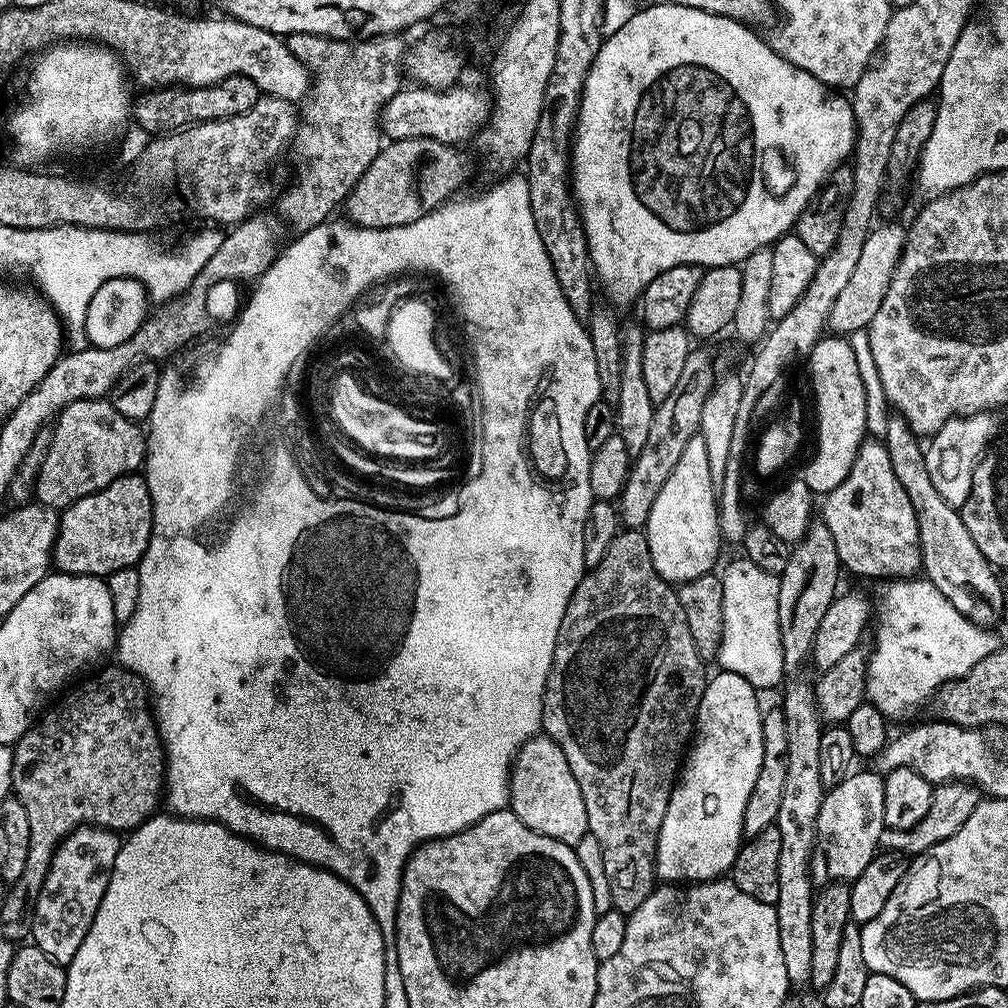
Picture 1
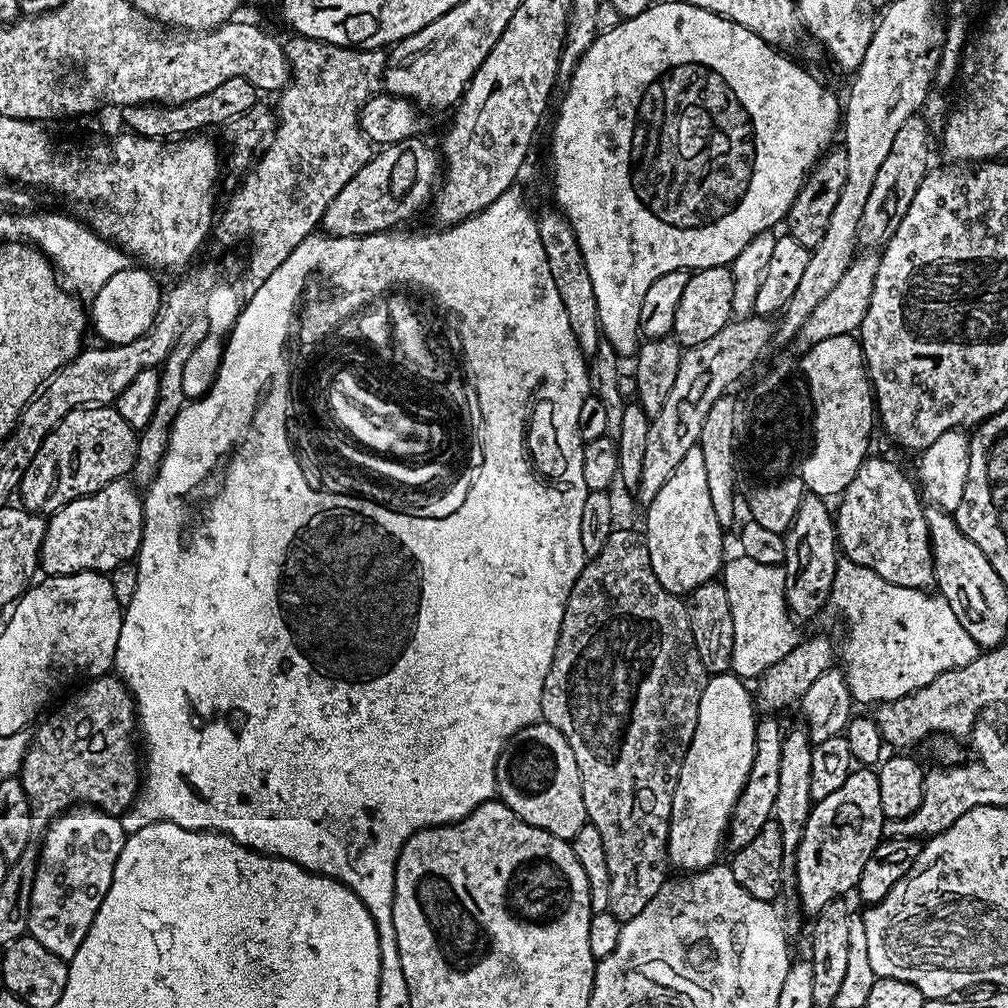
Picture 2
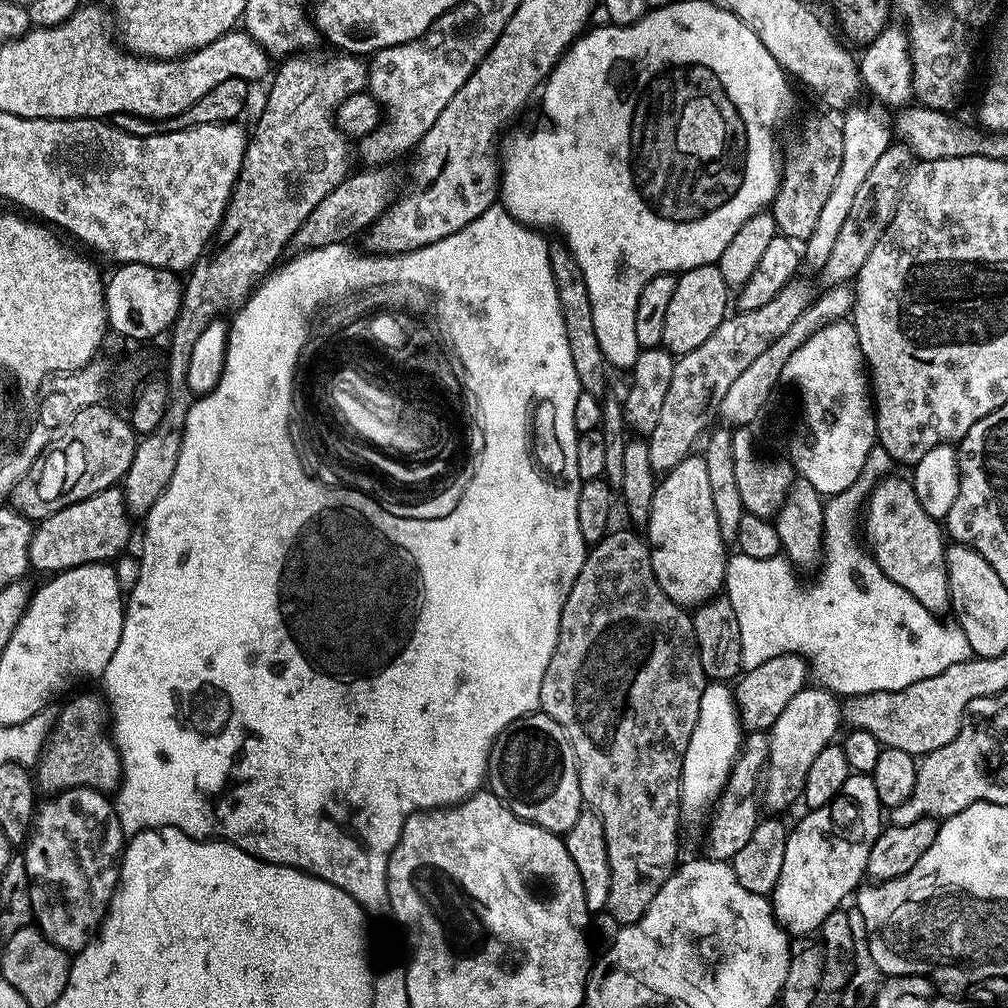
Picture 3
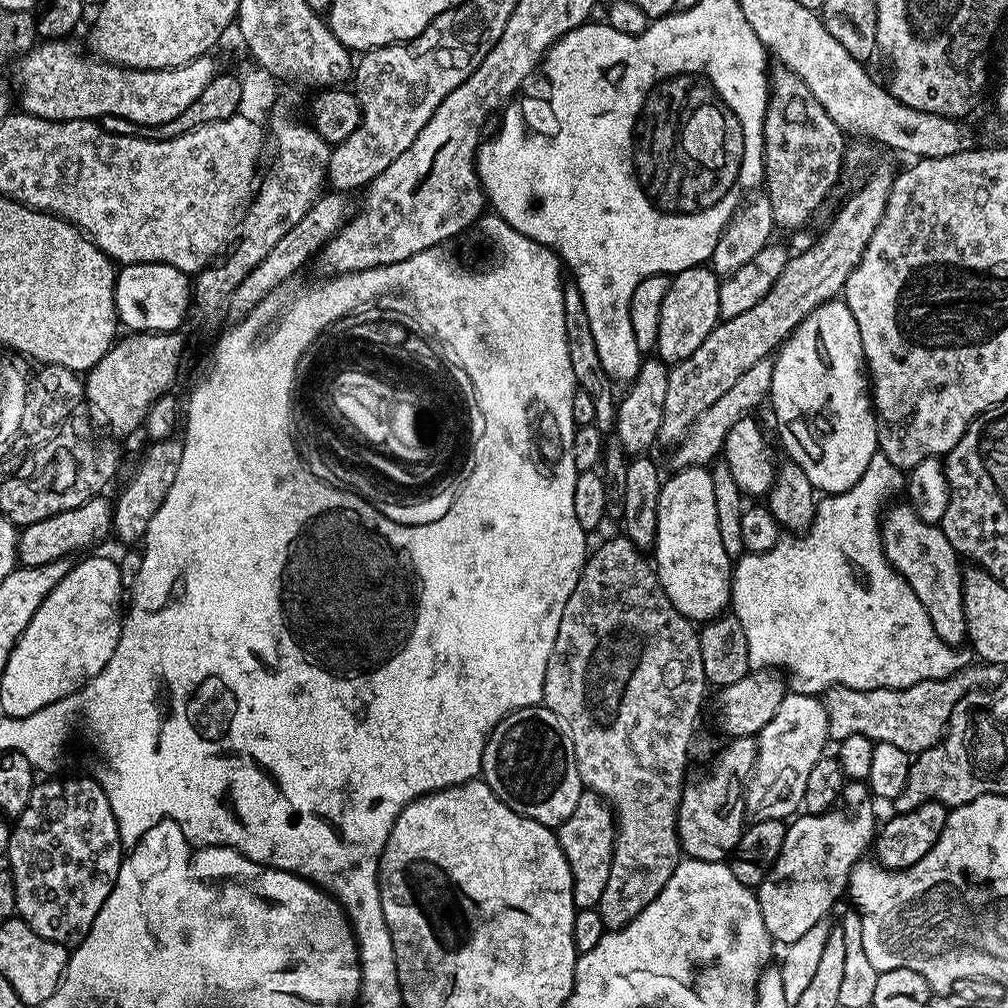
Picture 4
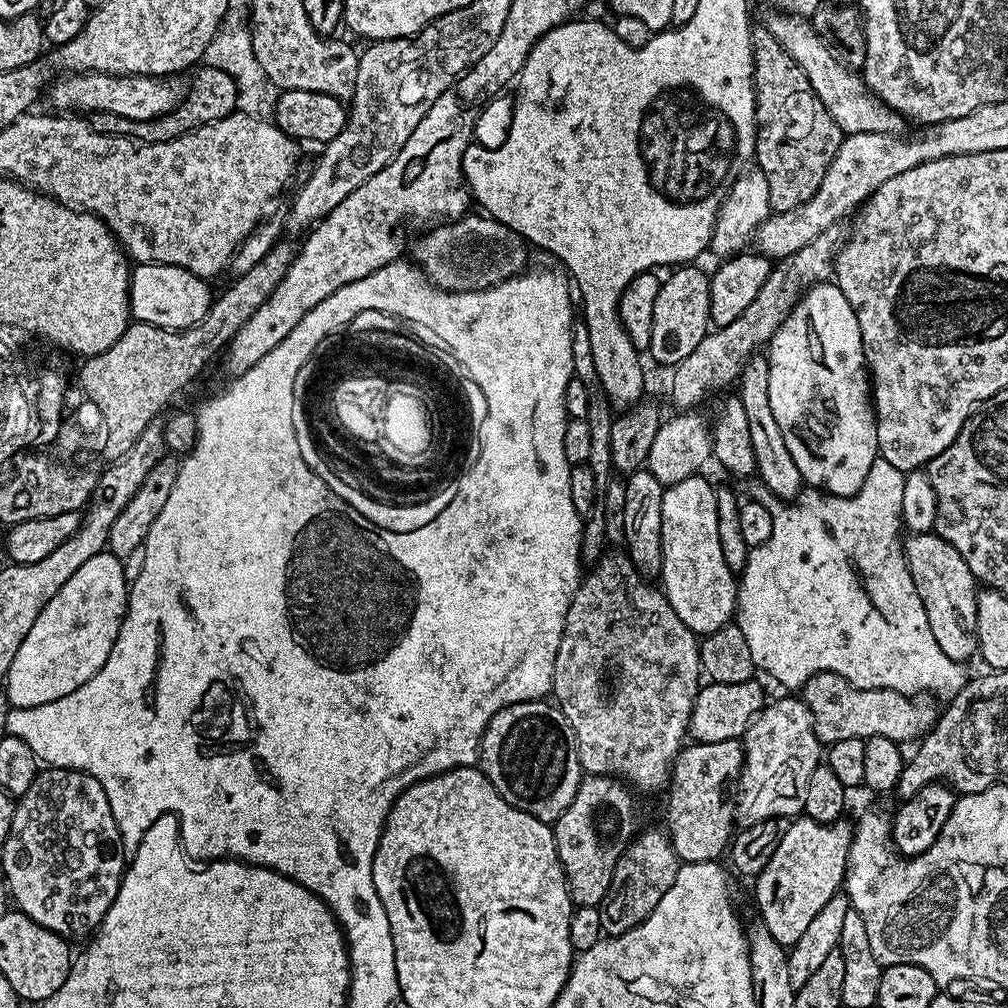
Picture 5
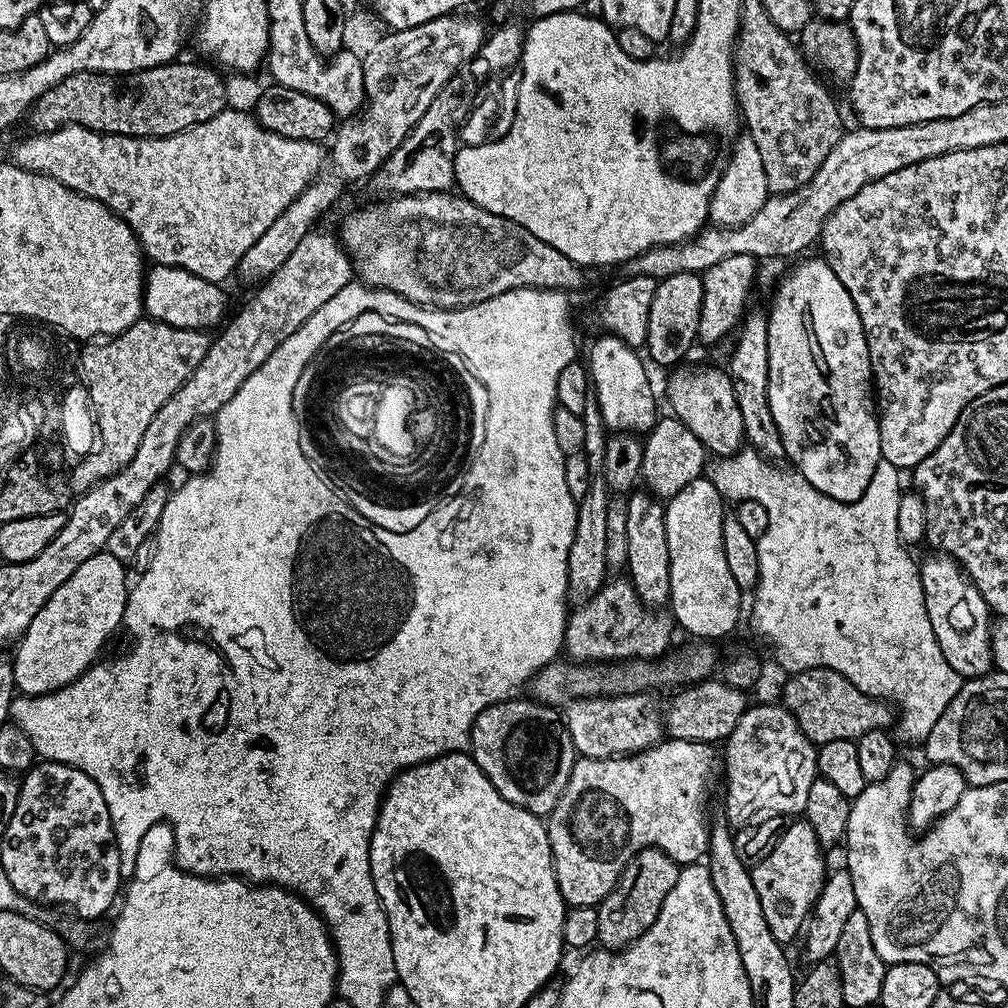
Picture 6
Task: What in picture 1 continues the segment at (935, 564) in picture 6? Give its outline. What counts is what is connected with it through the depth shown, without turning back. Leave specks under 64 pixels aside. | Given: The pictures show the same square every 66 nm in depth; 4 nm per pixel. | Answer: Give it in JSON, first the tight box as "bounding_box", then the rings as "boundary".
{"bounding_box":[822,439,924,578],"boundary":[[[865,439],[854,466],[842,486],[834,486],[823,497],[822,522],[838,546],[840,567],[856,576],[912,578],[921,571],[924,559],[920,549],[920,531],[914,506],[890,466],[890,454],[883,442]]]}

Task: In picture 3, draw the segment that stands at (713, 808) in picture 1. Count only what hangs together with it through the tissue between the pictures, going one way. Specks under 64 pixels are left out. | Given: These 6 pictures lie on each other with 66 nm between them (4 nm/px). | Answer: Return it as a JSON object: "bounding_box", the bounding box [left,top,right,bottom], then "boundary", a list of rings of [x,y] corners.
{"bounding_box":[680,682,742,825],"boundary":[[[724,682],[705,683],[702,702],[698,706],[698,722],[694,722],[694,734],[690,734],[690,742],[682,758],[680,819],[685,825],[703,825],[711,817],[716,801],[724,793],[741,747],[742,725],[740,715],[736,713],[733,689]]]}

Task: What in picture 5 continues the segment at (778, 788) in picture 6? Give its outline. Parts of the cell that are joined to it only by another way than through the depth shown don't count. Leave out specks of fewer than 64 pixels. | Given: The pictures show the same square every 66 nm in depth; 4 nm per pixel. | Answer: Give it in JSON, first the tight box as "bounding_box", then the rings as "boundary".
{"bounding_box":[734,694,822,826],"boundary":[[[784,694],[781,700],[765,703],[763,711],[757,714],[756,719],[753,720],[750,727],[744,731],[742,743],[744,746],[744,766],[740,770],[740,783],[738,791],[734,796],[734,812],[738,817],[741,825],[747,826],[750,824],[757,824],[763,820],[774,820],[777,818],[796,818],[804,811],[804,803],[806,802],[806,786],[810,782],[810,774],[814,774],[817,764],[822,760],[822,745],[820,739],[814,734],[814,722],[812,721],[812,711],[806,707],[803,699],[797,698],[796,700],[792,694]]]}

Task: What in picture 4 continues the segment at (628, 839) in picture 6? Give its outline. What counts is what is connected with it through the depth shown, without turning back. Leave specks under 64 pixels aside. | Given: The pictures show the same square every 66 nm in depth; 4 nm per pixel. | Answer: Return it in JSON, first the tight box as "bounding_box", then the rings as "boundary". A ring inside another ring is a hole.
{"bounding_box":[558,736,756,909],"boundary":[[[734,736],[716,756],[716,765],[701,780],[689,779],[680,795],[680,813],[676,816],[676,833],[680,836],[680,847],[685,857],[702,862],[724,862],[738,846],[746,827],[744,793],[756,766],[756,737]],[[587,790],[581,791],[574,814],[558,829],[560,851],[568,863],[568,874],[574,890],[577,909],[596,908],[606,890],[606,882],[612,865],[612,851],[616,841],[616,817],[603,796]]]}

